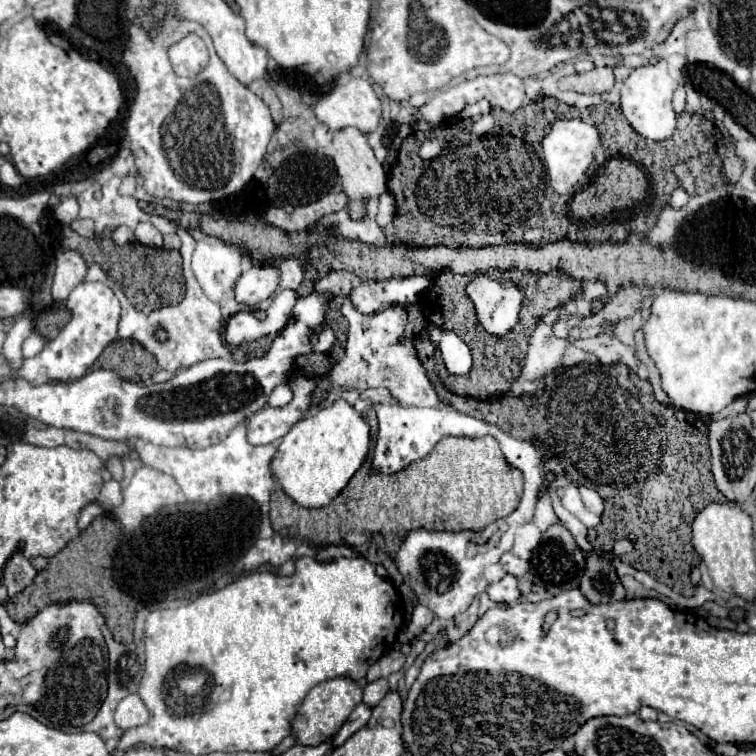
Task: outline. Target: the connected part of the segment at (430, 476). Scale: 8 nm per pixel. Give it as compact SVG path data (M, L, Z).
M492 435L476 439L442 437L428 457L414 461L400 473L372 473L372 457L368 457L342 493L320 509L304 509L282 489L272 491L270 519L276 531L312 545L342 543L348 531L366 531L370 535L366 547L378 551L378 547L382 549L392 541L400 541L404 533L420 527L480 531L518 507L522 483L522 471L506 461L500 443Z

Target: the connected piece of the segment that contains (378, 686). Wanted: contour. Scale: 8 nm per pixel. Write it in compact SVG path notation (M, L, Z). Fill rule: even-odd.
M376 679L376 681L372 681L364 687L364 703L374 707L376 703L380 703L384 699L386 693L388 693L388 681L386 679Z

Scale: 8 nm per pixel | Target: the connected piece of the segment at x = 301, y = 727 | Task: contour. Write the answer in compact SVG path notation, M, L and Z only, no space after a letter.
M338 677L338 679L324 681L320 685L316 685L306 695L302 705L298 707L296 719L292 721L292 731L296 733L296 737L302 745L318 745L318 743L334 737L340 731L340 727L346 723L348 715L354 711L354 707L360 701L362 701L362 687L354 679Z

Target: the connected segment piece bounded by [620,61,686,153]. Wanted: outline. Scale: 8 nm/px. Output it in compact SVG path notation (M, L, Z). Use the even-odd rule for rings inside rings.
M660 61L660 63L654 63L654 65L636 67L628 75L628 79L624 81L624 87L622 87L620 109L622 109L624 117L630 121L630 125L640 135L644 135L646 139L654 139L656 143L660 143L660 151L658 153L662 153L662 147L664 147L660 139L672 136L680 139L680 121L682 121L682 117L686 116L678 116L674 113L674 109L672 109L672 95L674 95L676 87L678 87L678 81L674 77L670 77L666 61Z

